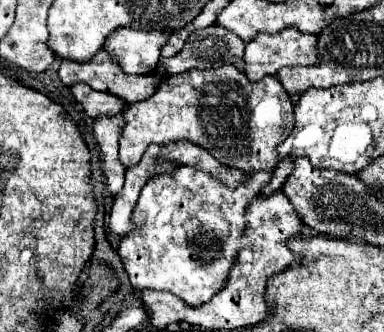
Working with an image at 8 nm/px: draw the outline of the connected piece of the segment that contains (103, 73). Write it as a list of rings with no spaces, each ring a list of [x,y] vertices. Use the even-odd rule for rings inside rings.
[[[100,49],[96,53],[96,57],[90,63],[72,63],[72,61],[62,61],[60,65],[60,79],[64,85],[74,85],[74,83],[86,83],[90,87],[94,87],[96,91],[104,91],[104,93],[112,93],[118,95],[120,99],[124,99],[126,103],[132,101],[142,101],[146,97],[150,97],[156,91],[156,75],[130,75],[122,71],[122,67],[112,59],[112,55],[106,49]]]

